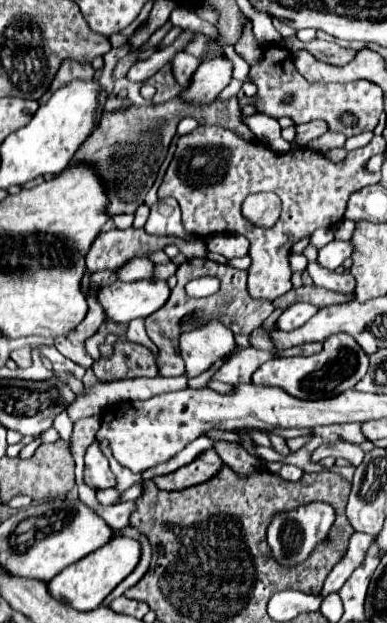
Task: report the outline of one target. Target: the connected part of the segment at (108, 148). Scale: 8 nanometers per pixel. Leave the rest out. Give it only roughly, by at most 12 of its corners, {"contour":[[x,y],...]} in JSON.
{"contour":[[238,98],[104,112],[72,162],[98,168],[108,214],[144,204],[182,118],[252,142]]}

